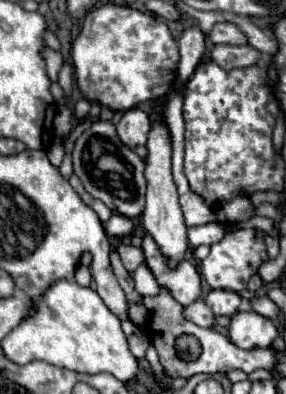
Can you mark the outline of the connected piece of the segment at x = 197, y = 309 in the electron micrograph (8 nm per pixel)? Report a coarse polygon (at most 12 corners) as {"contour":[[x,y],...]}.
{"contour":[[203,300],[187,306],[185,316],[203,328],[215,328],[215,314]]}

